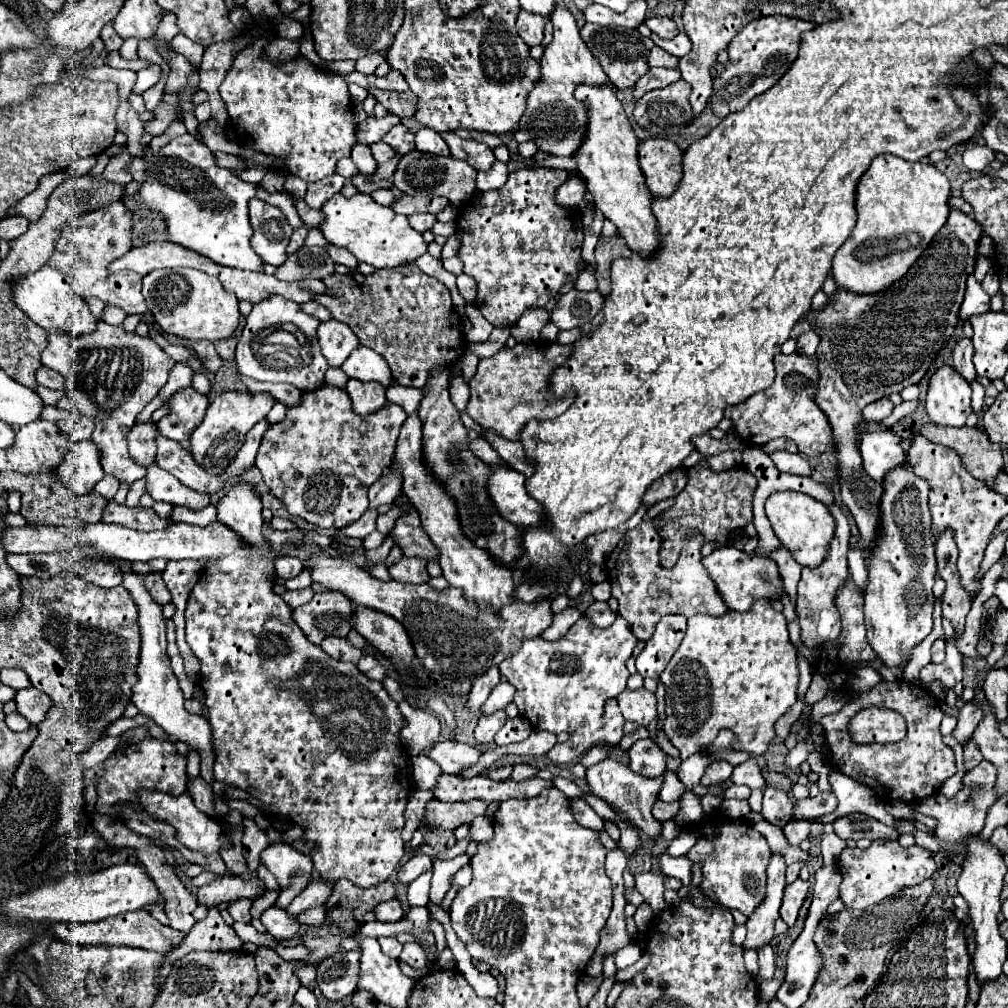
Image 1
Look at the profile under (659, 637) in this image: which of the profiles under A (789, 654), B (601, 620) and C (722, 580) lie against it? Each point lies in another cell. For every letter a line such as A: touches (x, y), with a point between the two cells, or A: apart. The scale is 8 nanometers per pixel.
A: touches (677, 648)
B: apart
C: apart

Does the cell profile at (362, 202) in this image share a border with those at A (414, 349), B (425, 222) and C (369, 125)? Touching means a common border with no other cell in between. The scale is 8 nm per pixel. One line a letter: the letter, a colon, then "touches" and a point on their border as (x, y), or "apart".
A: touches (394, 266)
B: touches (412, 226)
C: apart

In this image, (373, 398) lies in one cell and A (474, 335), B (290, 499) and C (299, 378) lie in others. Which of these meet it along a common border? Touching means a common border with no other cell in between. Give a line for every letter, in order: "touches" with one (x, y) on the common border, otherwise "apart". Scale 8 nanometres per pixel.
A: apart
B: touches (353, 407)
C: apart

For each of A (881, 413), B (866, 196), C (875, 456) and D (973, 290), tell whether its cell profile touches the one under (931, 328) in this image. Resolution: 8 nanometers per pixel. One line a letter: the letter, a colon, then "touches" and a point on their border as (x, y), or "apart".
A: touches (869, 403)
B: touches (906, 272)
C: touches (861, 461)
D: touches (963, 295)

